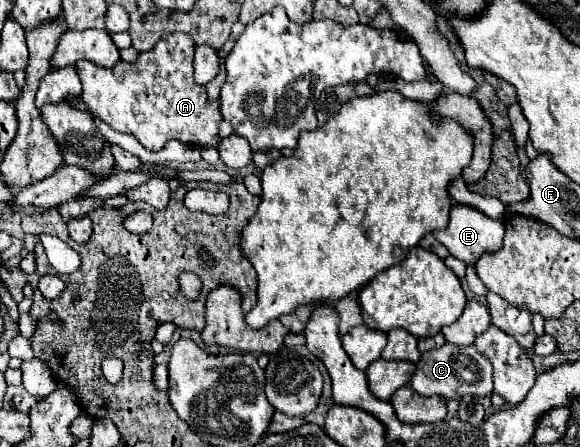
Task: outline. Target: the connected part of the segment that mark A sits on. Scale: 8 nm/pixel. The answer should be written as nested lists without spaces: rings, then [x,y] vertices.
[[[170,33],[164,35],[164,39],[160,39],[160,43],[152,47],[152,51],[140,53],[136,63],[126,63],[120,59],[114,67],[98,67],[96,63],[82,59],[80,63],[76,63],[82,81],[80,99],[92,115],[106,121],[118,133],[134,135],[148,151],[160,151],[172,139],[198,147],[218,147],[222,141],[218,135],[218,127],[224,121],[220,113],[220,101],[210,101],[206,95],[206,87],[194,81],[194,53],[195,45],[189,35]]]

